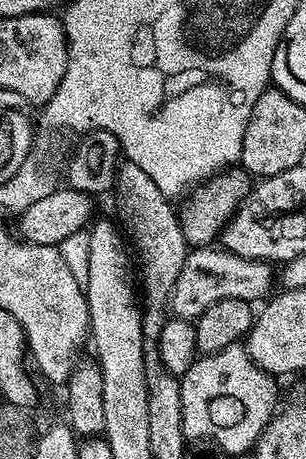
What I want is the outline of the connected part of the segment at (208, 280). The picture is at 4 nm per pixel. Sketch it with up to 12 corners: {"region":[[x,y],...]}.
{"region":[[194,247],[167,301],[178,320],[270,295],[266,261]]}

